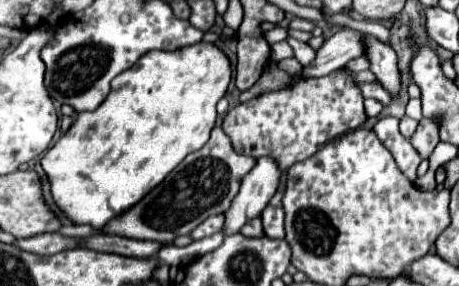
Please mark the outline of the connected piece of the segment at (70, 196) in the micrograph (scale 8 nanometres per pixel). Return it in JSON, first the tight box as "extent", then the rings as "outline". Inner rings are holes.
{"extent":[42,44,230,232],"outline":[[[192,44],[186,50],[152,50],[130,70],[114,80],[112,94],[92,112],[80,112],[72,126],[42,158],[42,168],[50,180],[54,204],[72,224],[88,224],[102,232],[116,216],[130,210],[150,190],[154,190],[190,152],[202,148],[216,124],[216,104],[230,84],[230,62],[214,44]]]}

